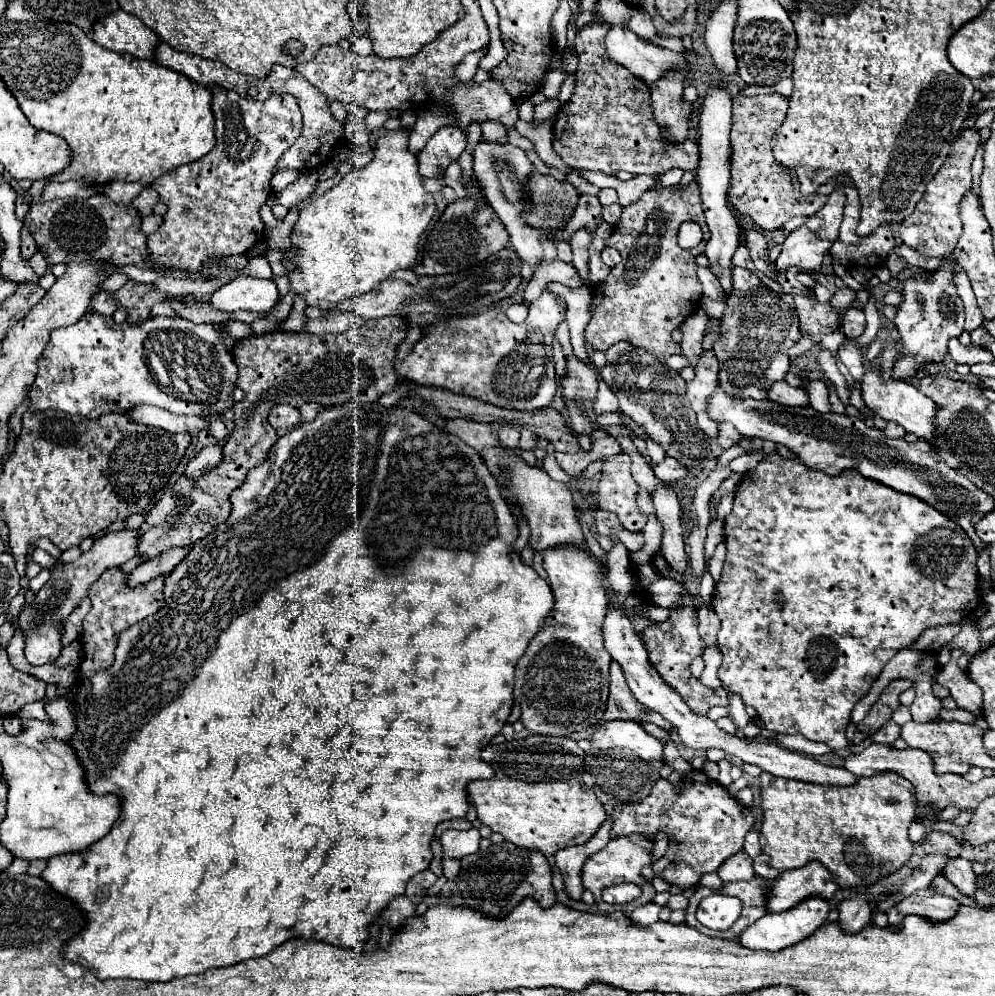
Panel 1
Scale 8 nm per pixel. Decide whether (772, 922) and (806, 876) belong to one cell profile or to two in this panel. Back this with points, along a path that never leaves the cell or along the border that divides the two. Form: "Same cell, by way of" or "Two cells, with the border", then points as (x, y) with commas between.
Two cells, with the border (768, 912), (776, 913), (792, 909), (803, 899), (808, 899), (812, 896), (819, 896), (831, 901)

